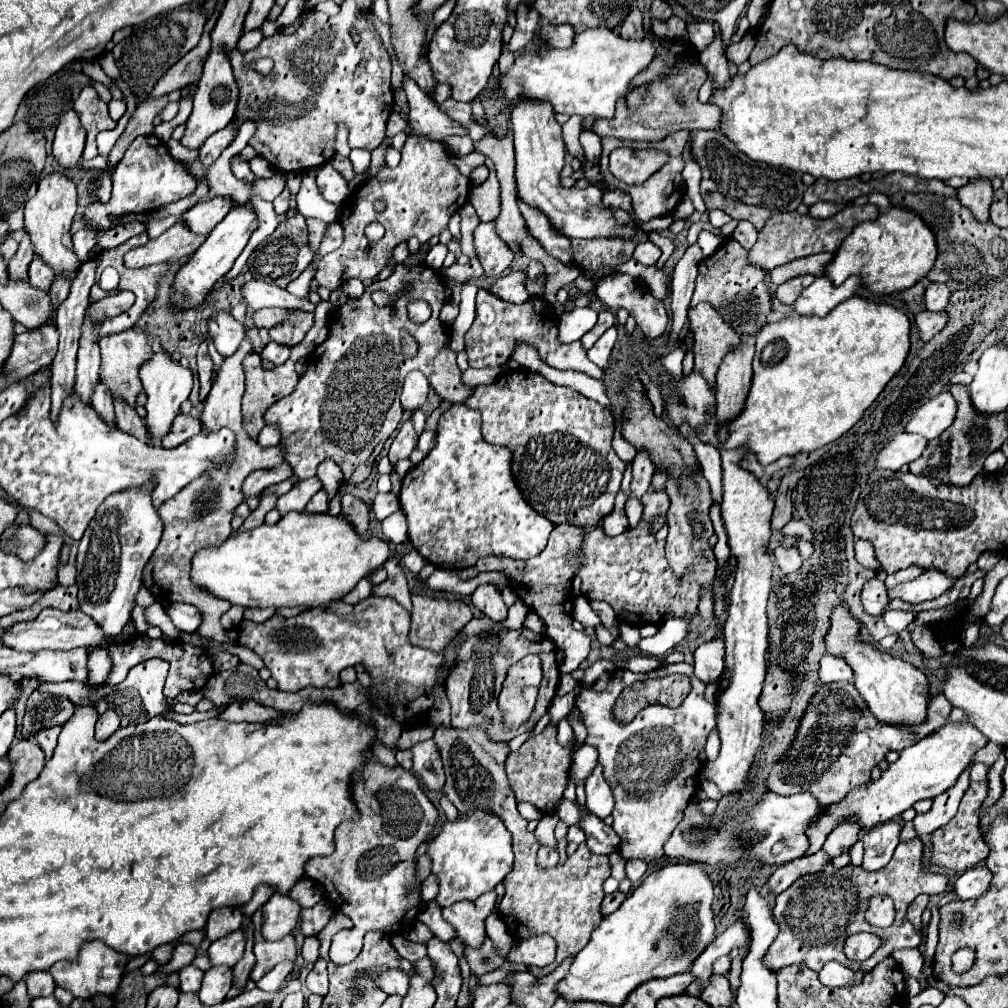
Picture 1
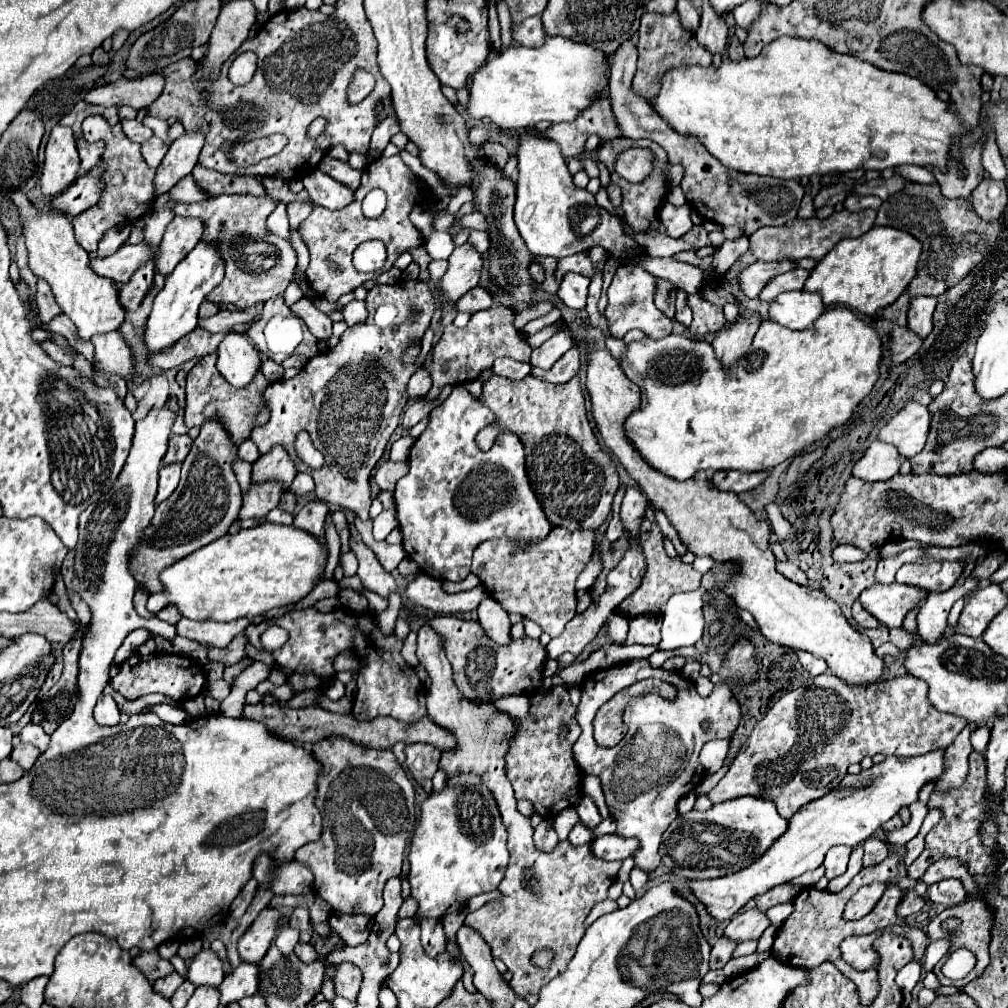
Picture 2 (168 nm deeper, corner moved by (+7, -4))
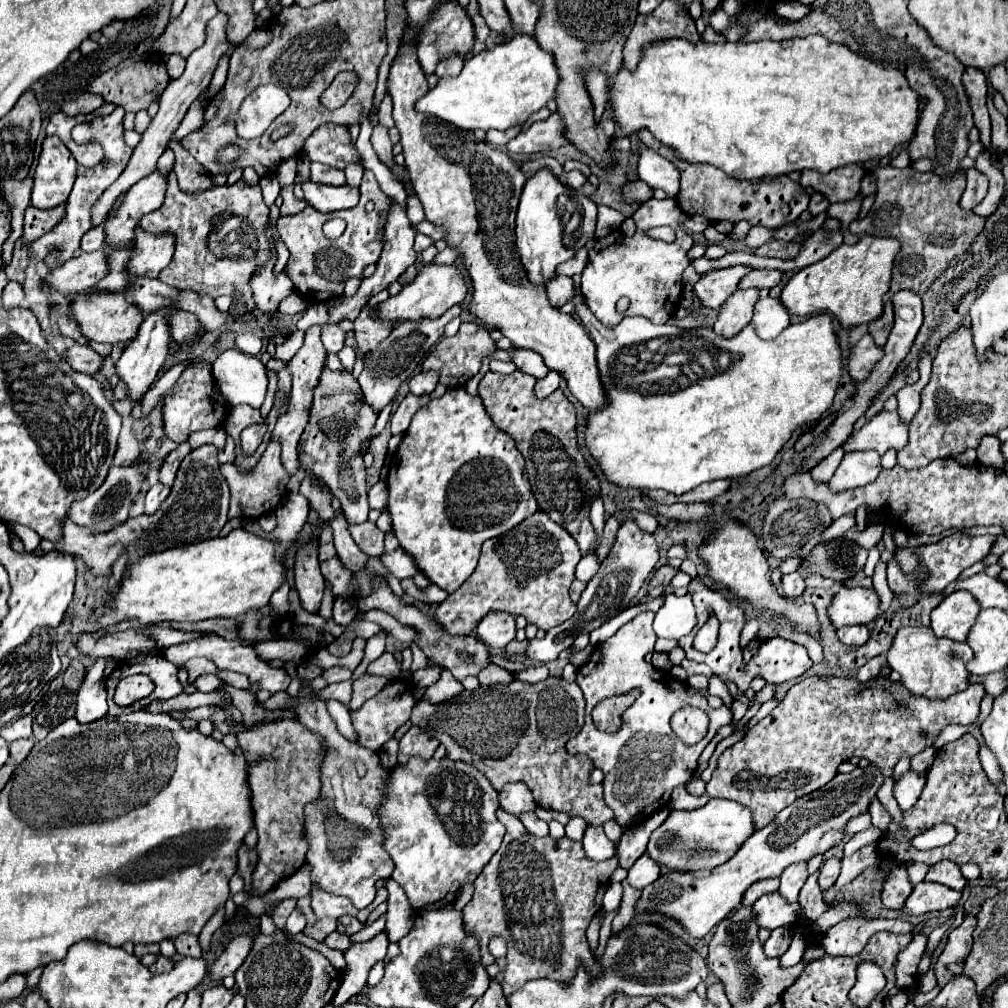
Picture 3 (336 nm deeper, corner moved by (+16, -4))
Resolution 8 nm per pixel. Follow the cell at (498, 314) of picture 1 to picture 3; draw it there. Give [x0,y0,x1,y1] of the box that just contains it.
[422,323,496,387]

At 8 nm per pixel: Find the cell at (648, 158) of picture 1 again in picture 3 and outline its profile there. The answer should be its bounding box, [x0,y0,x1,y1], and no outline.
[638,129,810,229]

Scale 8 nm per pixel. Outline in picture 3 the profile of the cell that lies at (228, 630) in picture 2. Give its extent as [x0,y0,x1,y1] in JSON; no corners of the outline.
[164,633,292,695]

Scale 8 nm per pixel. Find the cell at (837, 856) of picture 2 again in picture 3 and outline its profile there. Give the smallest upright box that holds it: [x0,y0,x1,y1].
[818,857,840,885]

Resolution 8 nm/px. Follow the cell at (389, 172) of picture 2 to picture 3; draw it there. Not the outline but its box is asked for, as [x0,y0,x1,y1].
[278,171,388,303]

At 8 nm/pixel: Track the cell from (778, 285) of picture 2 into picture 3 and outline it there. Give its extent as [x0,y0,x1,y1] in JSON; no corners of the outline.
[740,269,782,289]

